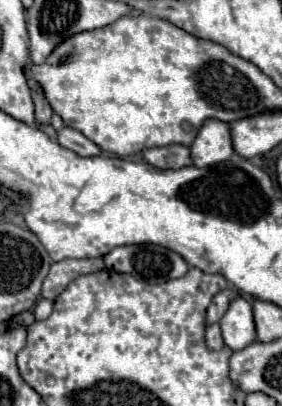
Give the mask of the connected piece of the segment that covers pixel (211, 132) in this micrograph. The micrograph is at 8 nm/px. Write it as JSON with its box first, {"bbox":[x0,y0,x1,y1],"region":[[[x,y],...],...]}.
{"bbox":[190,121,232,167],"region":[[[206,121],[198,137],[190,145],[190,157],[196,167],[208,167],[232,157],[232,141],[228,125],[222,121]]]}

